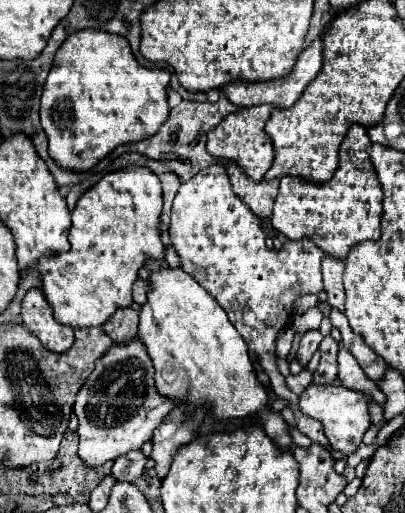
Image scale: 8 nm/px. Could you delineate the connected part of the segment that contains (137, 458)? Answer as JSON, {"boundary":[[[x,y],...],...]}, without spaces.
{"boundary":[[[130,450],[128,454],[114,460],[112,476],[118,482],[134,482],[136,478],[142,476],[146,462],[148,462],[148,458],[142,454],[142,450]]]}

